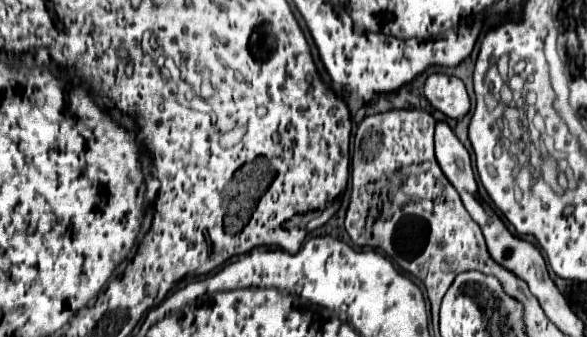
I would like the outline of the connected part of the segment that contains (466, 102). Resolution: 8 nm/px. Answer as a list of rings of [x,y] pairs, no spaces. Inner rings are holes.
[[[444,73],[428,75],[424,83],[424,95],[434,109],[442,111],[452,119],[460,119],[470,111],[470,99],[462,79]]]

